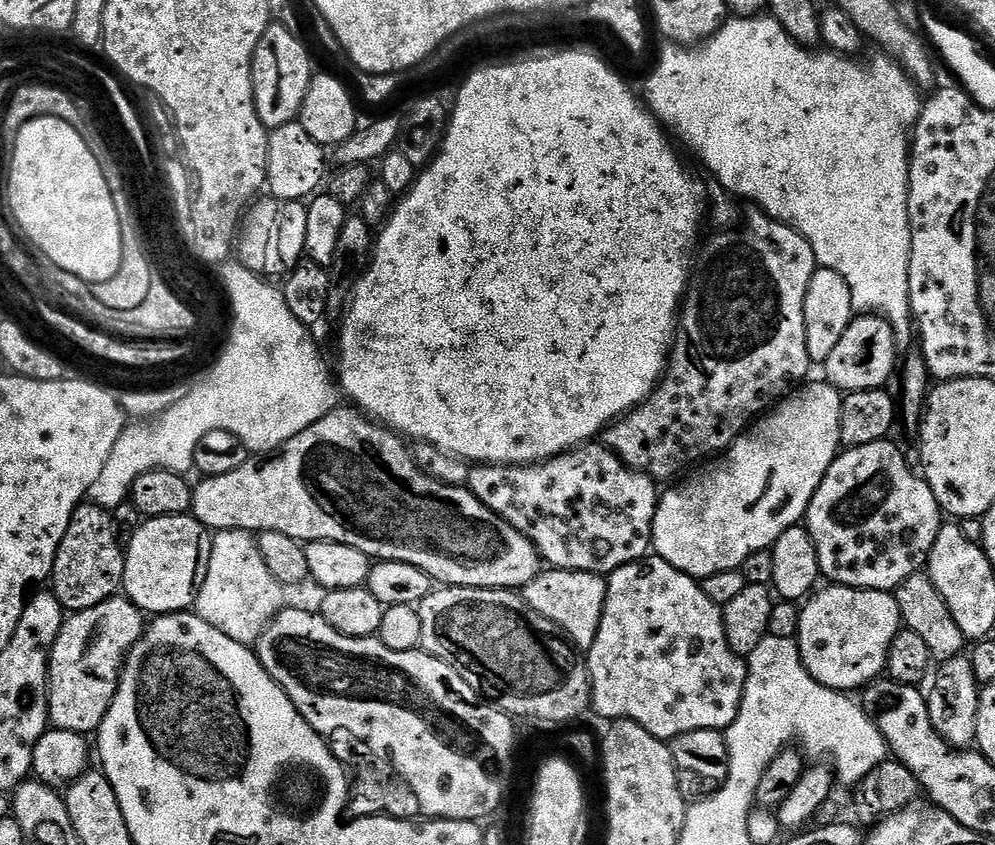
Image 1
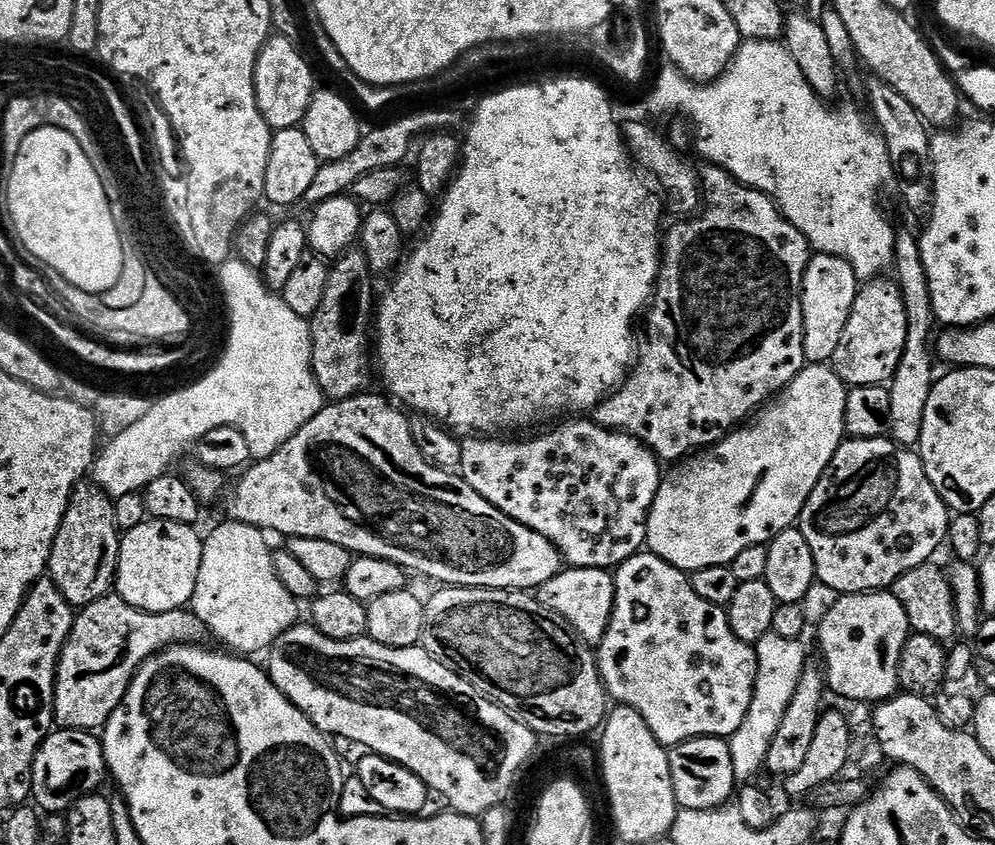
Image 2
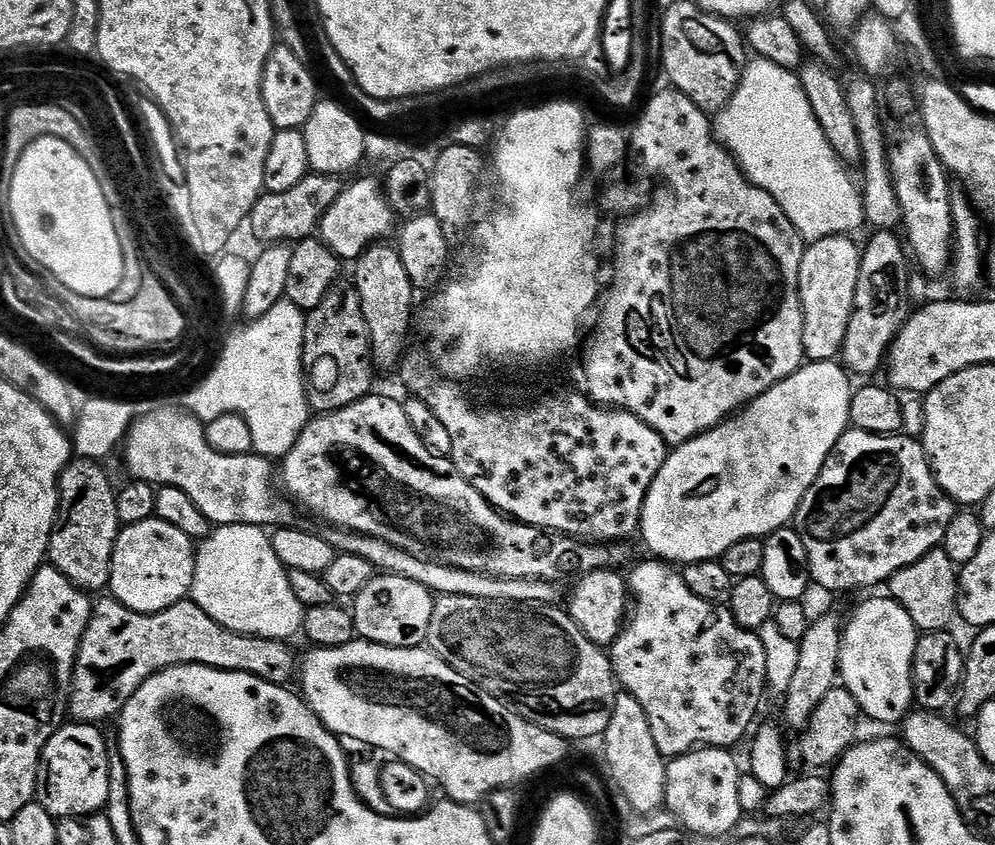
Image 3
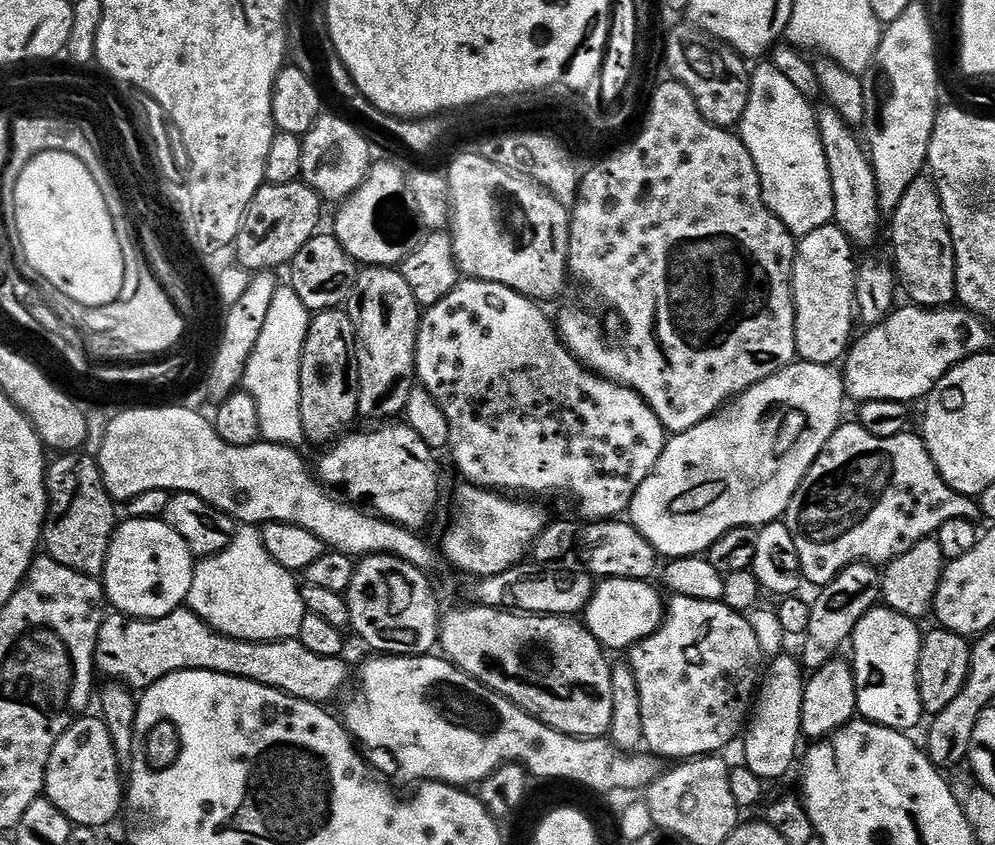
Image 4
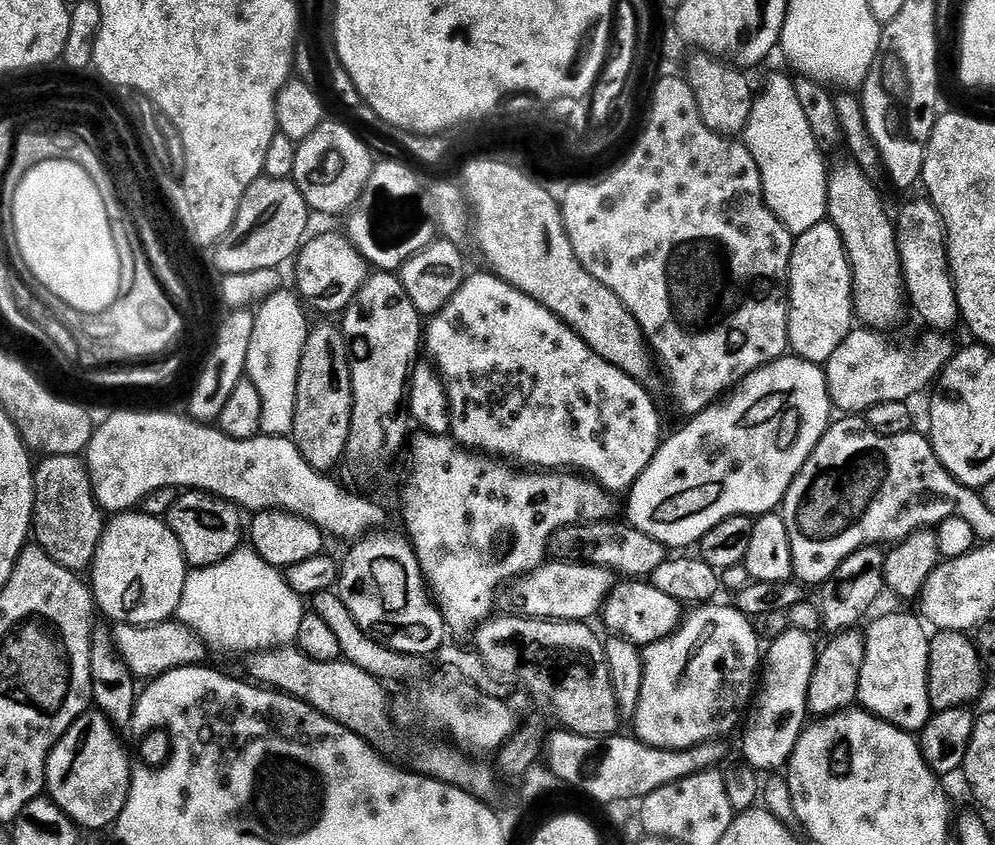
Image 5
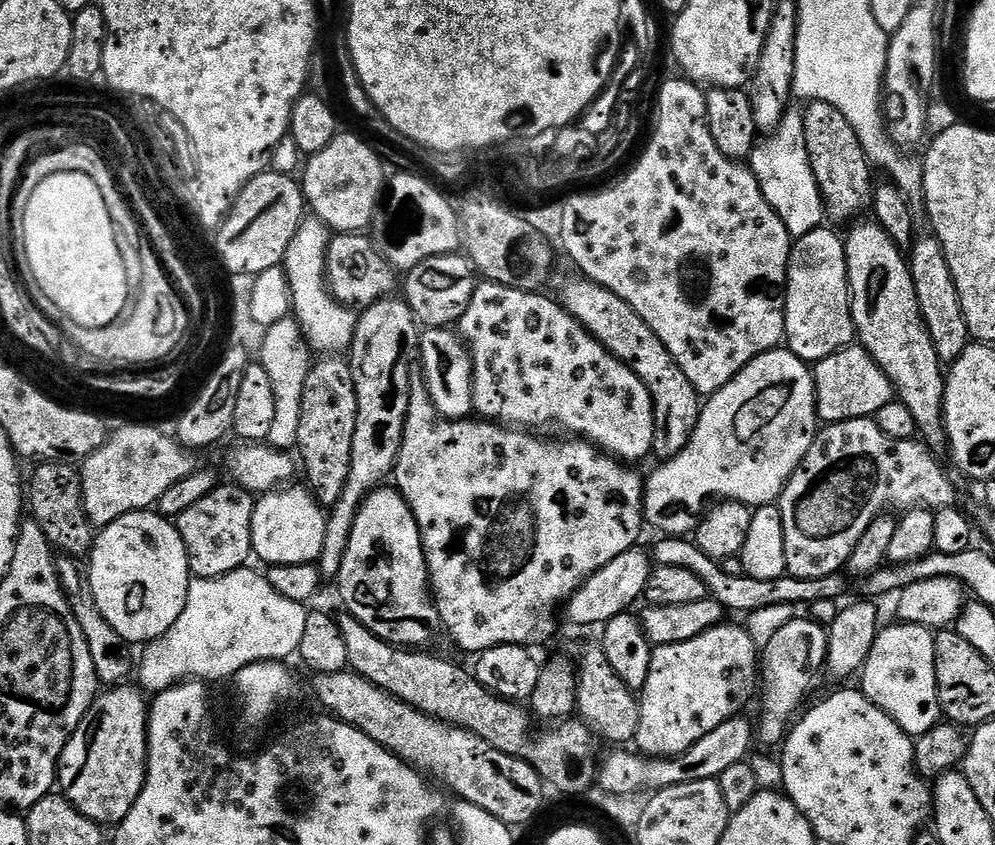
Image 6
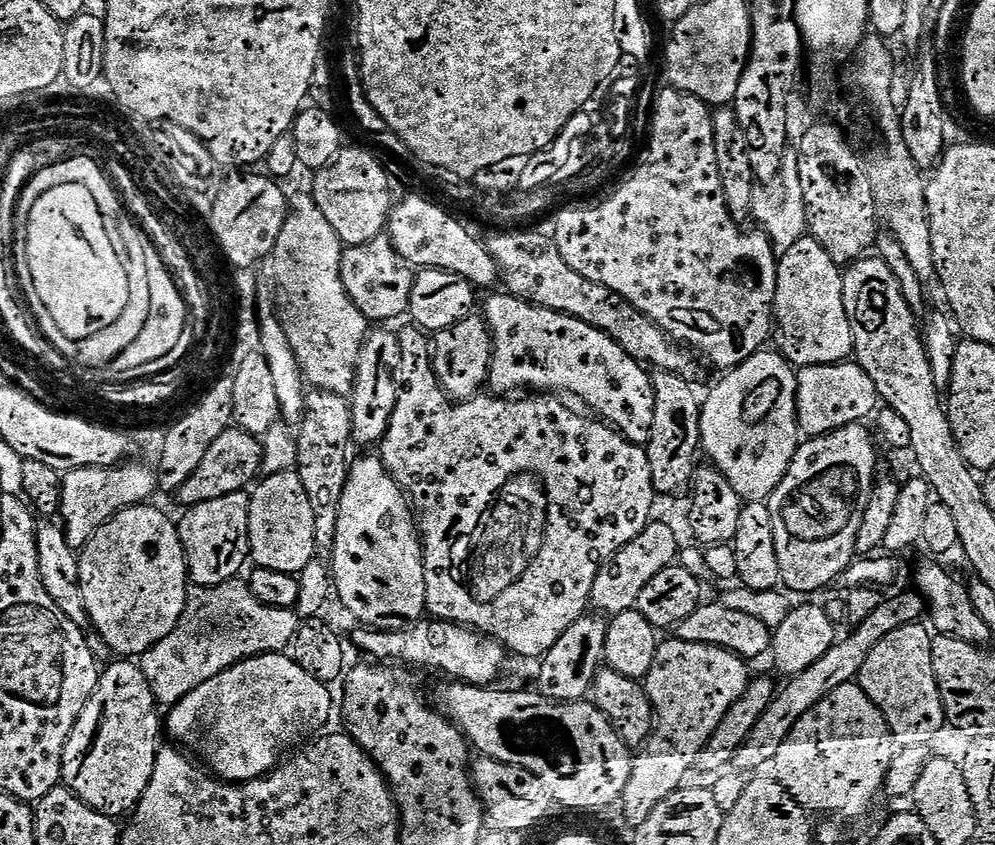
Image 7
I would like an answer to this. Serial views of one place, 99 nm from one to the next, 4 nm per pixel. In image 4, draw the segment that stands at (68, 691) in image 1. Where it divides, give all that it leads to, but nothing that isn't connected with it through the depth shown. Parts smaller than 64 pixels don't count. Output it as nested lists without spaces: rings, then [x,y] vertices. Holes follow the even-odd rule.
[[[181,606],[175,608],[170,614],[166,614],[157,620],[137,620],[134,616],[123,614],[105,615],[100,624],[100,633],[96,639],[96,658],[94,668],[112,682],[119,682],[132,690],[149,688],[154,682],[166,678],[175,672],[217,672],[227,676],[237,676],[250,682],[258,682],[267,688],[273,688],[279,692],[285,692],[288,696],[302,698],[311,704],[327,705],[327,700],[332,700],[344,688],[348,680],[347,659],[335,656],[334,658],[322,658],[318,654],[306,650],[302,642],[295,640],[276,641],[244,641],[235,640],[229,636],[223,636],[216,632],[198,614],[194,614],[191,608]]]

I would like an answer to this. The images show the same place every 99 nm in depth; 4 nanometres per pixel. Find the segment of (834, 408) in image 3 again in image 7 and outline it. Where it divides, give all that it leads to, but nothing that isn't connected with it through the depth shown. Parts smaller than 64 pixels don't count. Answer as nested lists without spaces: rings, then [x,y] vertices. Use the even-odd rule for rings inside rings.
[[[761,350],[749,356],[737,368],[731,369],[721,382],[724,392],[752,392],[752,397],[745,402],[744,408],[725,414],[720,437],[715,436],[714,425],[705,423],[702,428],[703,451],[712,455],[711,463],[748,502],[767,501],[771,497],[801,447],[802,427],[796,419],[797,369],[779,351],[768,351]]]

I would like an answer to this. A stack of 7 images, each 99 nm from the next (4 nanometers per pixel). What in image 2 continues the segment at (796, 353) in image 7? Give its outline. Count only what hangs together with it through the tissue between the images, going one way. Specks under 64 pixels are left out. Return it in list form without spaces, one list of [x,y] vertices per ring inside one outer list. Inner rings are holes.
[[[813,255],[806,266],[806,274],[800,291],[802,322],[804,323],[804,359],[808,364],[828,364],[842,330],[846,330],[846,318],[854,306],[858,281],[850,262],[837,256]]]

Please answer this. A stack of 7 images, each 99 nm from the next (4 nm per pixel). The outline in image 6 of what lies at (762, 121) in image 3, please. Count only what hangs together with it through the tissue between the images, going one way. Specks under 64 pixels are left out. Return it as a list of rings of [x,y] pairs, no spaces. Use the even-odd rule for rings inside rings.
[[[785,111],[776,129],[767,133],[752,149],[750,167],[762,186],[766,202],[770,202],[772,211],[776,213],[777,221],[786,226],[793,238],[810,234],[825,223],[824,199],[818,190],[814,170],[810,170],[804,118],[799,111]]]

